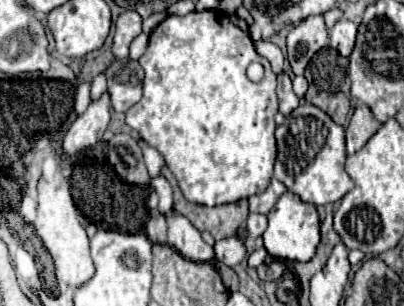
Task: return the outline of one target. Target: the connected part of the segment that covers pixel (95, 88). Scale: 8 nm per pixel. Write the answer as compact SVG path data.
M98 75L90 83L90 101L100 99L104 93L106 93L106 77L104 75Z

